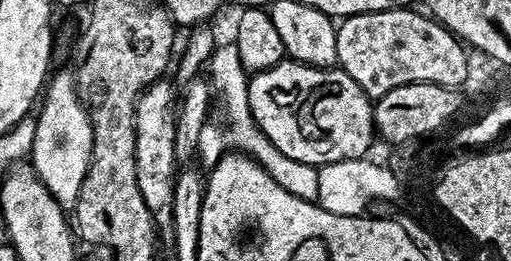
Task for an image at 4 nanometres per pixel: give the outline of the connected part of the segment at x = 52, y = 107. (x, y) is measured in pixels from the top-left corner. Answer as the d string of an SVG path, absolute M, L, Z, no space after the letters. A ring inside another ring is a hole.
M65 69L56 74L57 71L48 79L43 91L43 101L40 103L41 114L36 115L31 165L47 192L55 196L61 209L73 212L77 208L79 188L93 157L93 125L89 123L89 113L77 97L77 86L73 82L72 73Z

